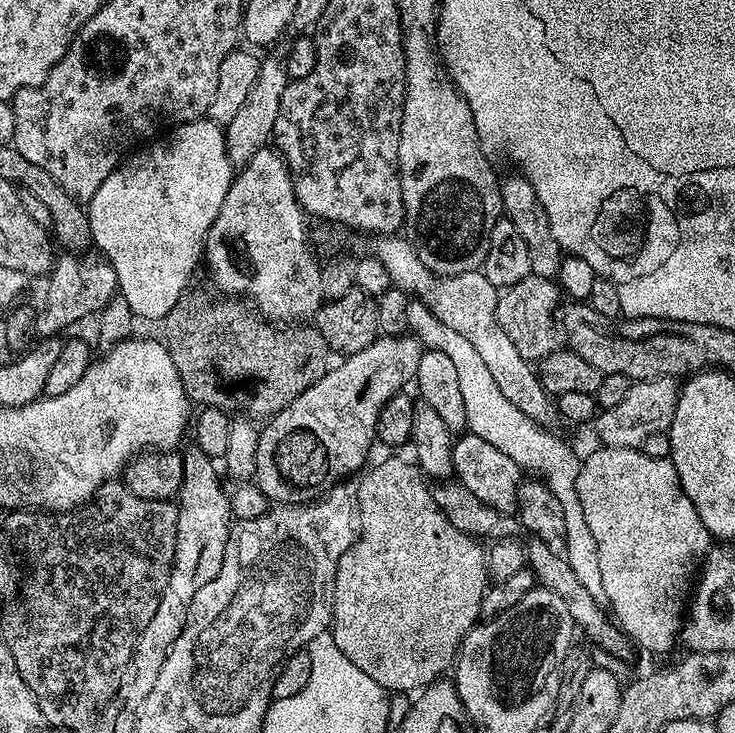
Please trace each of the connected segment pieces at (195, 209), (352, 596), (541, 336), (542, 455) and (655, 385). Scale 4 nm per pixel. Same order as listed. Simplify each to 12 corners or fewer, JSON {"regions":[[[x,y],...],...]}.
{"regions":[[[177,124],[87,201],[141,321],[193,283],[234,179],[225,133]],[[415,463],[354,492],[330,586],[338,650],[385,692],[453,667],[485,545]],[[527,276],[499,293],[498,326],[518,354],[557,351],[562,289]],[[422,301],[408,332],[458,369],[467,431],[537,468],[566,518],[563,555],[599,597],[578,502],[581,457],[498,390],[486,362]],[[633,382],[618,406],[597,415],[605,448],[639,448],[667,432],[680,384]]]}

